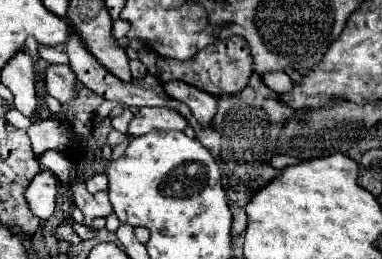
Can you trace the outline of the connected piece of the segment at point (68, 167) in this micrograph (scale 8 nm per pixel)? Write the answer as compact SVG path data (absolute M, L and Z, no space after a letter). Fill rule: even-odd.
M45 151L45 153L41 155L39 163L41 163L45 169L53 171L53 173L61 179L61 183L67 181L67 183L71 185L71 183L77 179L77 167L75 167L75 163L73 163L71 159L67 159L67 155L63 155L63 153L59 153L59 151Z

